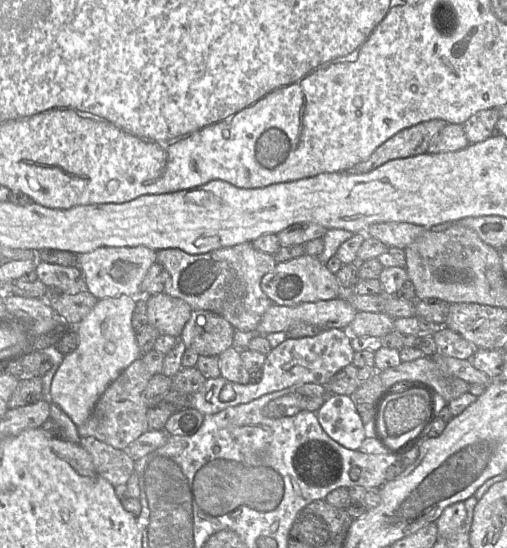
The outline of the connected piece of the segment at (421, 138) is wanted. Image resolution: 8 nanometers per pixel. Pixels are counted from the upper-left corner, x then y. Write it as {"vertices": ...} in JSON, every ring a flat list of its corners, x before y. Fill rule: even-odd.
{"vertices":[[432,119,405,128,375,149,368,159,340,172,368,173,388,161,427,153,433,139,447,124,444,120]]}

